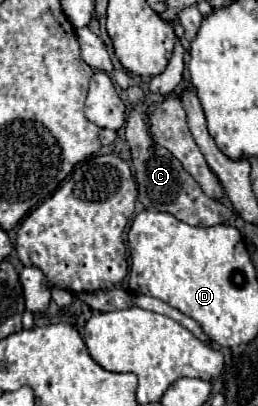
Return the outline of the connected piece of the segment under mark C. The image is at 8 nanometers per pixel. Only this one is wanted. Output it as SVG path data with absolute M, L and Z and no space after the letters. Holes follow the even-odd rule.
M131 111L129 117L127 117L125 137L127 137L129 147L131 147L131 163L135 167L135 181L137 181L139 201L143 203L145 209L171 213L173 217L177 217L179 221L185 221L187 225L211 227L211 225L227 223L227 219L233 215L233 211L229 211L221 201L217 201L213 197L207 197L203 193L201 185L183 169L183 165L167 149L159 147L149 137L147 125L137 111ZM215 213L217 213L217 217L215 217Z

